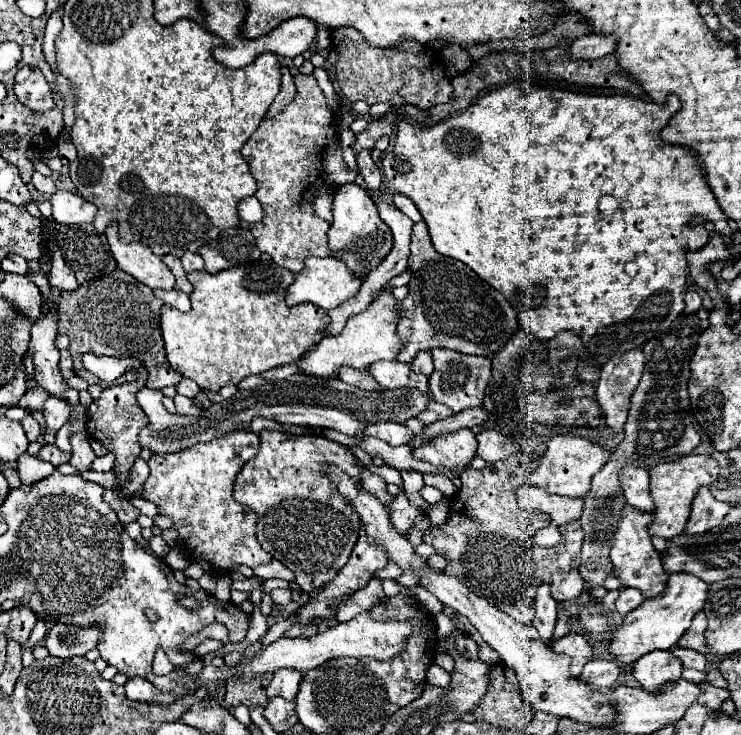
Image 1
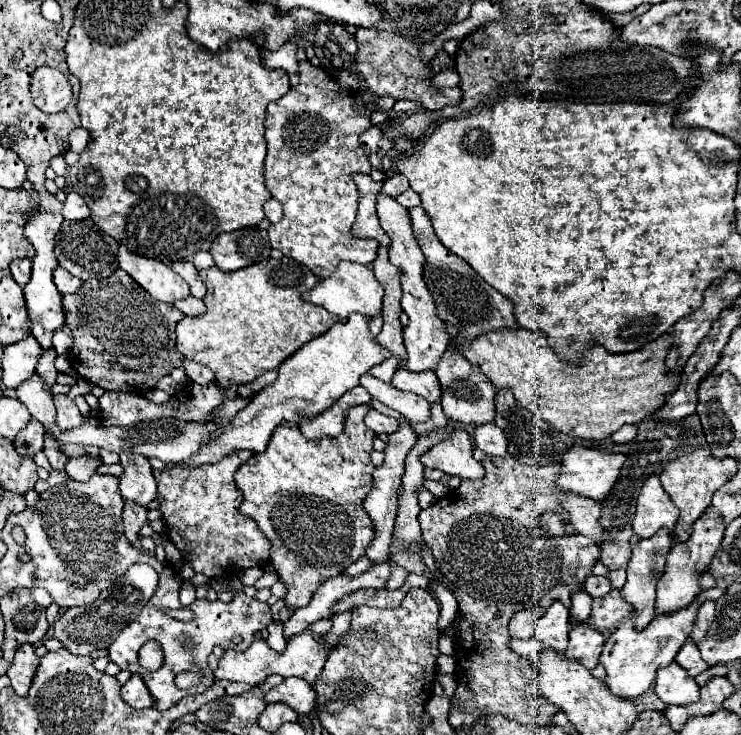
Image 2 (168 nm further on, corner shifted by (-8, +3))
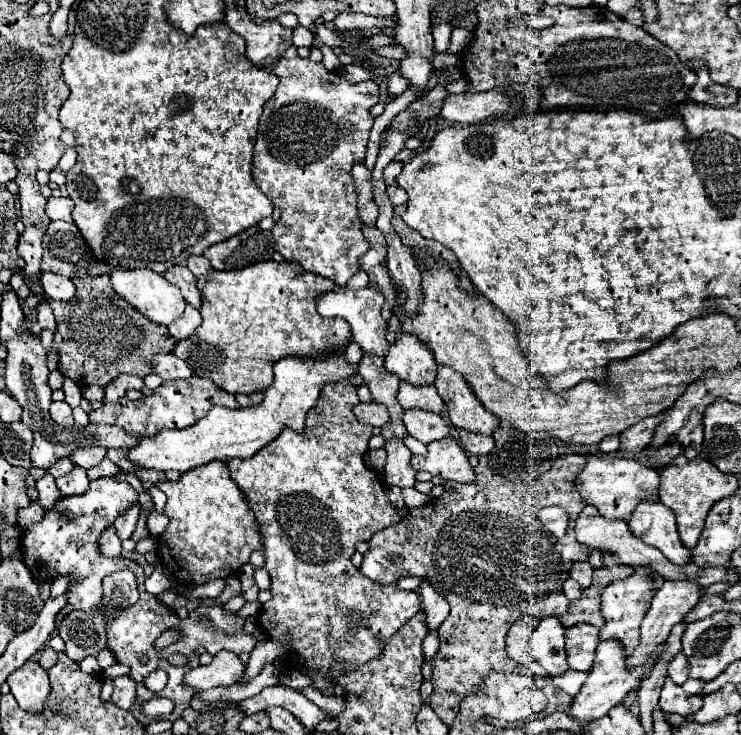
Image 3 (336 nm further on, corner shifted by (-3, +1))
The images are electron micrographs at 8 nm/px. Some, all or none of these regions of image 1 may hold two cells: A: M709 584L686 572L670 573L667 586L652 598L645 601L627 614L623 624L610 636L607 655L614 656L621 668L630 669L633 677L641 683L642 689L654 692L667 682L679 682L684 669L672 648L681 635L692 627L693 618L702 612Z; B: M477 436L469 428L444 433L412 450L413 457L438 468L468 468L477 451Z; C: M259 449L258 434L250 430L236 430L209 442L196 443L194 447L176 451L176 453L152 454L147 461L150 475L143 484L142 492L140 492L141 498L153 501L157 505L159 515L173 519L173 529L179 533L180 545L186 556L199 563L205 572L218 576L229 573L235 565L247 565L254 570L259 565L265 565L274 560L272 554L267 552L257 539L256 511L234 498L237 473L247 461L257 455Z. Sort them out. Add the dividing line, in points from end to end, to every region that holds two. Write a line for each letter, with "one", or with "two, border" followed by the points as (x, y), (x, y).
A: two, border (671, 649), (657, 648), (642, 654), (630, 668)
B: one
C: one

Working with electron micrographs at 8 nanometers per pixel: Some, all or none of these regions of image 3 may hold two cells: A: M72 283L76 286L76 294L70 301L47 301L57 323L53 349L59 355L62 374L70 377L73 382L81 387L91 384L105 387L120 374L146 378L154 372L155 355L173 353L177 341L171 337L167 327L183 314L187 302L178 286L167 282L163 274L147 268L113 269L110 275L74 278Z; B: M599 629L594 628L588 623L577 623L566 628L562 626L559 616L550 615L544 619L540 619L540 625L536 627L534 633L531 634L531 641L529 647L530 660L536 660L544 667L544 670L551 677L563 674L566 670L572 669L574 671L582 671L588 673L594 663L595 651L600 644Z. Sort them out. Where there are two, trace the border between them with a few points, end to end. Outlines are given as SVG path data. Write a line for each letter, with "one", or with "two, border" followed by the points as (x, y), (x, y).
A: two, border (109, 275), (112, 288), (120, 296), (145, 317), (166, 327)
B: two, border (566, 628), (564, 632), (564, 650), (566, 663), (569, 668)

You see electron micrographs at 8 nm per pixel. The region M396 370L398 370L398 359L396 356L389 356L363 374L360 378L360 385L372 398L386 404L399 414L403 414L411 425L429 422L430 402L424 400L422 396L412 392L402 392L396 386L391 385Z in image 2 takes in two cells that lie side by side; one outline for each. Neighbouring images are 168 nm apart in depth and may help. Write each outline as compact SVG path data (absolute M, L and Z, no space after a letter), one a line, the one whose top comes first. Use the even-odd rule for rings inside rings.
M392 355L383 359L376 366L372 366L366 374L373 376L376 380L381 380L384 384L390 384L396 370L398 370L398 359Z
M363 374L360 378L360 385L365 391L379 402L386 404L389 408L403 414L411 425L420 422L429 422L431 418L431 404L422 396L412 392L402 392L396 386L384 384L369 374Z

